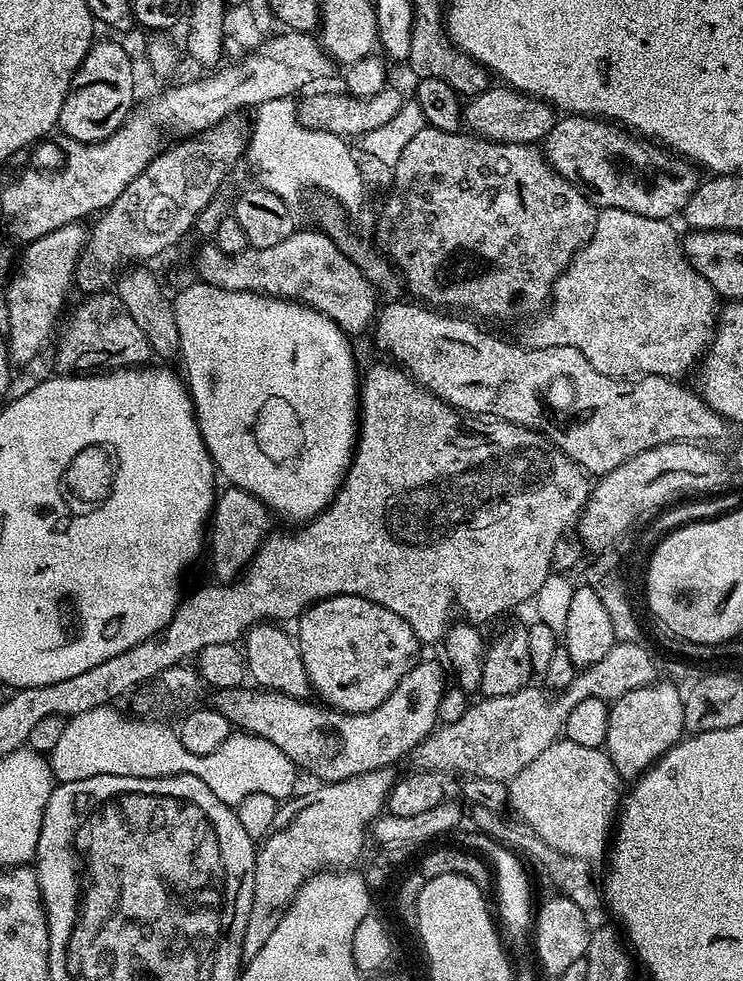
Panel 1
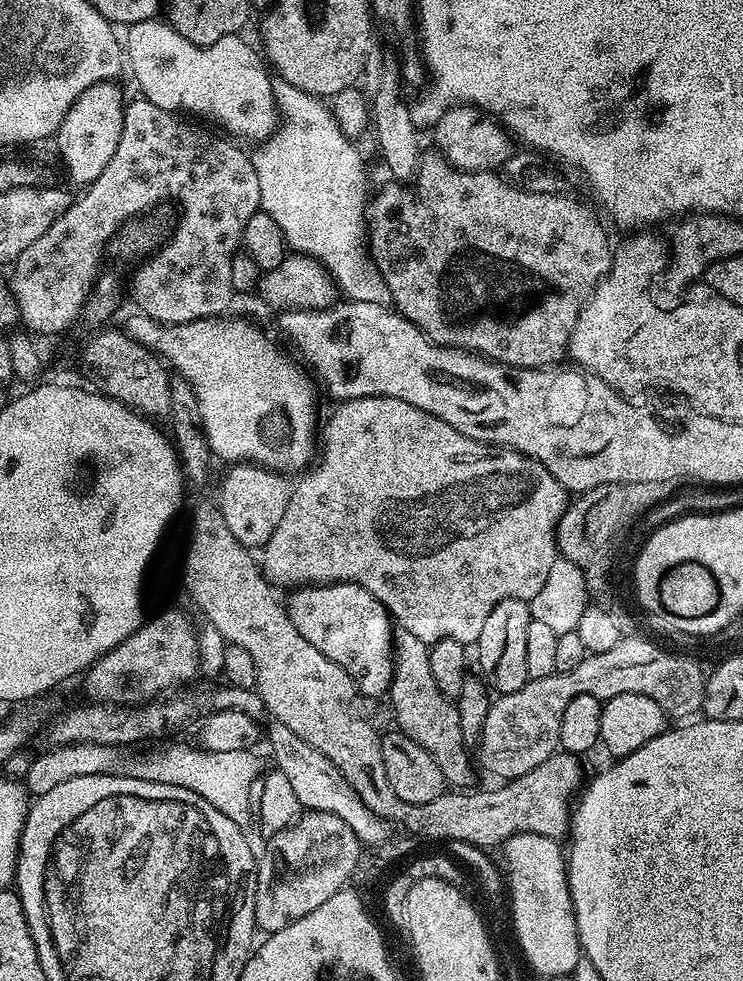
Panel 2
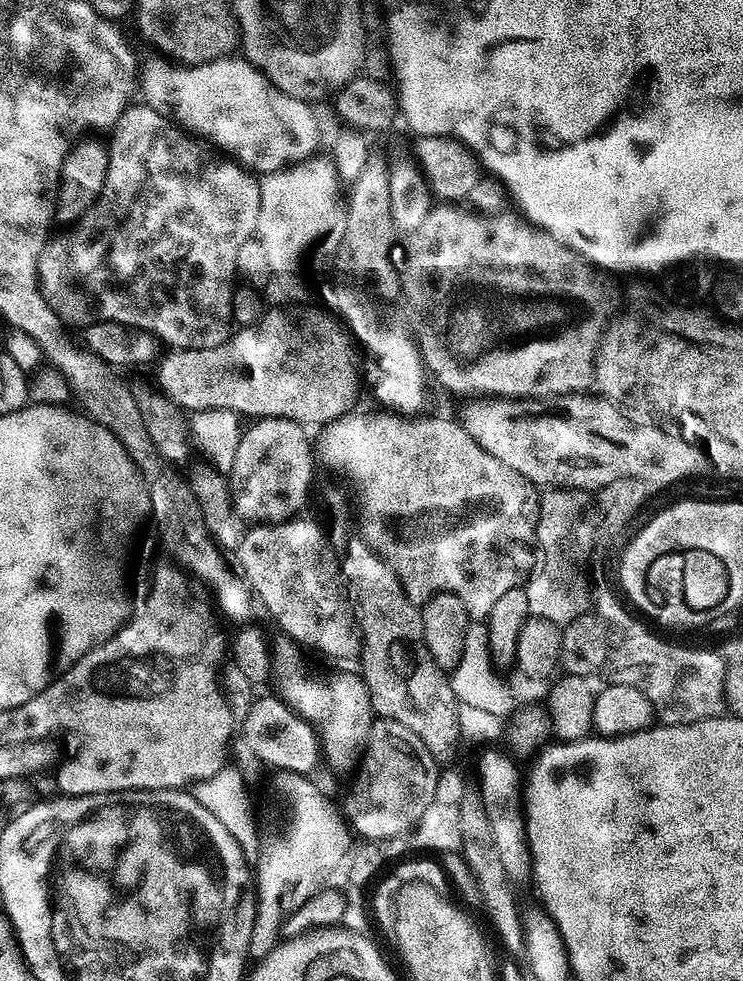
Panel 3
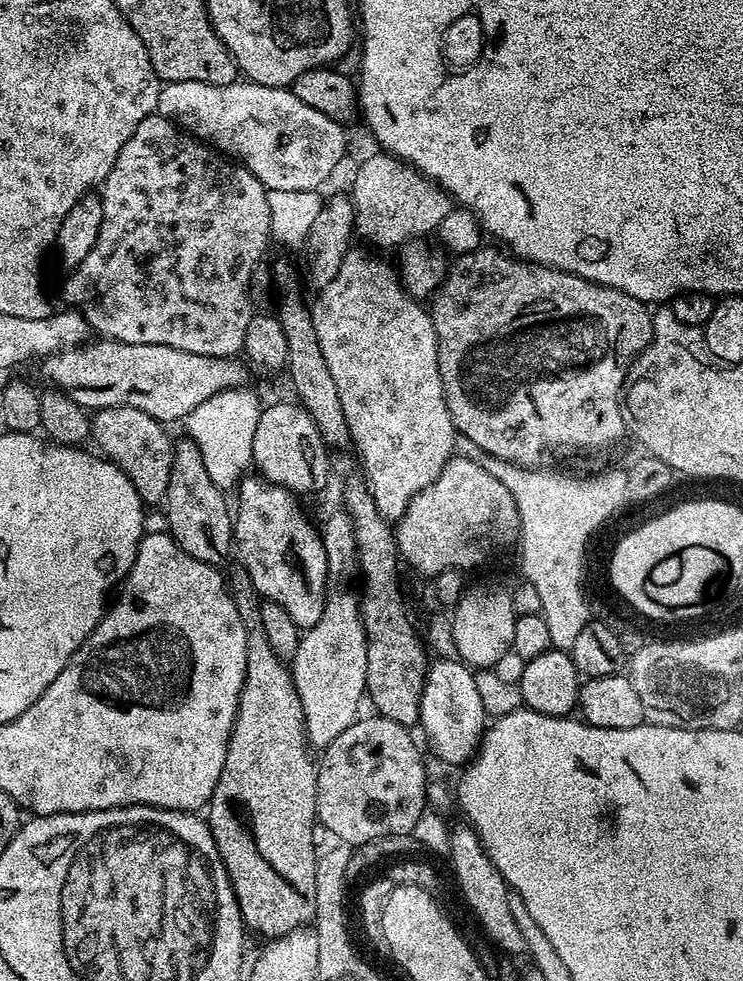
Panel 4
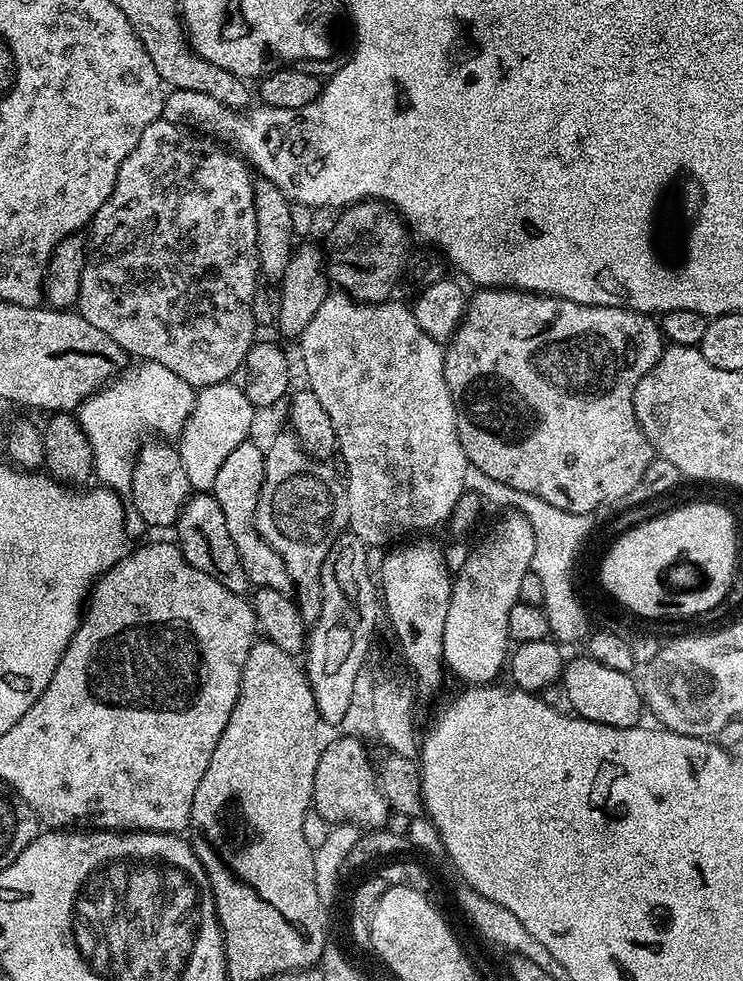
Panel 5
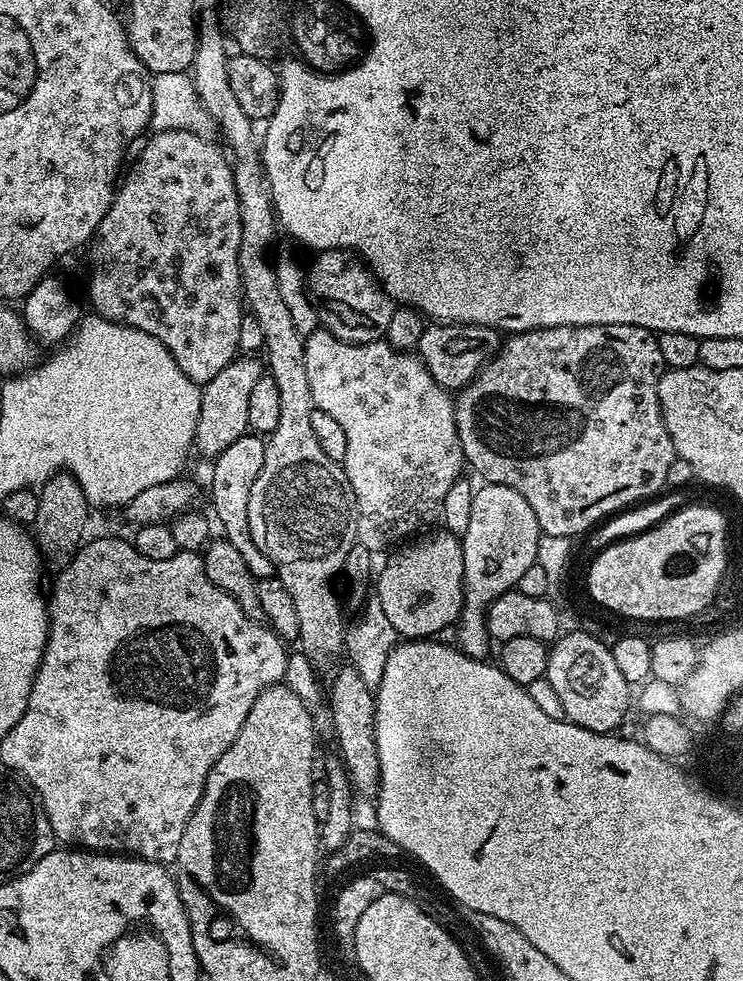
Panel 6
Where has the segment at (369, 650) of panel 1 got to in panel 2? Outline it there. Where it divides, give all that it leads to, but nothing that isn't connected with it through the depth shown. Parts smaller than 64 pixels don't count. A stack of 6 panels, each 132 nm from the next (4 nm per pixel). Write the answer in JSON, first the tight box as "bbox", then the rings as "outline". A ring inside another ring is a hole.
{"bbox":[286,584,394,697],"outline":[[[310,584],[300,586],[286,600],[290,622],[314,646],[356,681],[361,697],[380,696],[392,686],[394,667],[394,624],[388,612],[364,588],[356,584]]]}

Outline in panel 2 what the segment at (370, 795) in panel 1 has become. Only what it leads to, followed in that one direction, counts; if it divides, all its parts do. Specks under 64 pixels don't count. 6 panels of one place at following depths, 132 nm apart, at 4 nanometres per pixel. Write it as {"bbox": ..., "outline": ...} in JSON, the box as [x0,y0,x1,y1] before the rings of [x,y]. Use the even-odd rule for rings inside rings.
{"bbox":[256,810,362,934],"outline":[[[311,810],[305,811],[288,828],[269,835],[266,841],[268,845],[264,848],[264,857],[259,857],[256,873],[256,927],[264,934],[290,926],[298,918],[310,914],[310,910],[318,910],[322,902],[334,898],[334,894],[341,892],[347,885],[344,883],[355,877],[356,864],[362,851],[362,845],[354,830],[350,830],[350,826],[342,822],[342,818],[329,812]]]}

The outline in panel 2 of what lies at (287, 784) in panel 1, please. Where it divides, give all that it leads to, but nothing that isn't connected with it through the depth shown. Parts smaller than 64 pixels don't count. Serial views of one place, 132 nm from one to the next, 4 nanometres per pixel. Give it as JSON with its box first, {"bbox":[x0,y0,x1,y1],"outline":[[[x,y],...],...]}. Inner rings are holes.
{"bbox":[22,744,261,826],"outline":[[[61,744],[51,747],[41,754],[28,768],[28,773],[22,776],[22,783],[33,797],[41,796],[54,790],[54,786],[62,786],[62,782],[70,782],[70,778],[86,778],[87,776],[102,776],[105,774],[120,774],[133,776],[146,782],[158,782],[166,786],[182,786],[186,790],[194,790],[198,798],[206,798],[214,810],[226,814],[230,822],[241,826],[247,825],[247,820],[254,816],[254,789],[261,779],[260,760],[247,747],[240,750],[223,751],[222,753],[208,752],[199,747],[187,748],[184,744],[172,744],[161,752],[144,752],[141,756],[132,756],[125,762],[120,757],[121,749],[111,744]]]}

